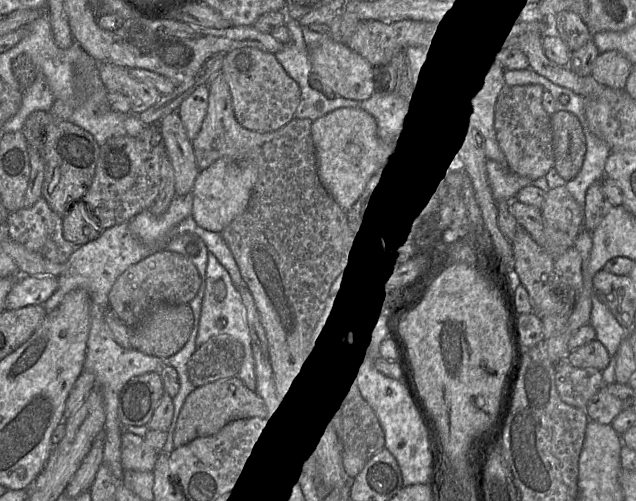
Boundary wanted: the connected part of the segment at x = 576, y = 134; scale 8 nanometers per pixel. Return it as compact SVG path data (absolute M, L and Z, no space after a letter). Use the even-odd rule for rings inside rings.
M559 110L550 115L554 169L565 180L579 172L586 153L586 140L578 118L571 112Z

